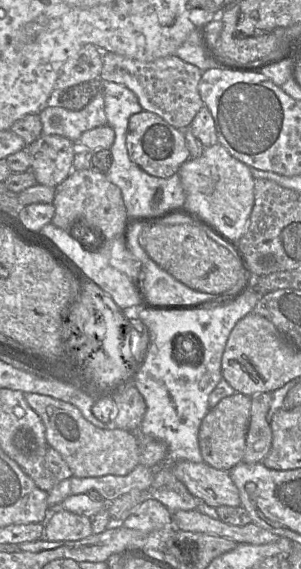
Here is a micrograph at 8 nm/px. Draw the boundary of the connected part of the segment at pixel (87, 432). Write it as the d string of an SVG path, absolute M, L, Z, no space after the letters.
M25 393L24 396L29 406L43 421L48 445L60 453L73 476L123 476L140 464L140 448L135 433L119 428L95 427L84 418L78 408L50 396L36 393Z

